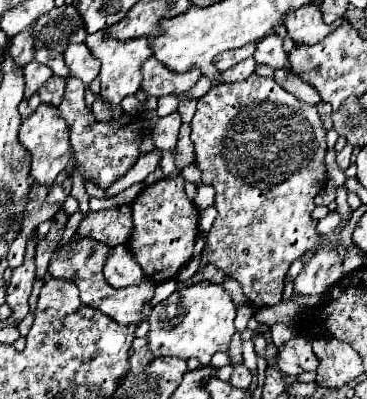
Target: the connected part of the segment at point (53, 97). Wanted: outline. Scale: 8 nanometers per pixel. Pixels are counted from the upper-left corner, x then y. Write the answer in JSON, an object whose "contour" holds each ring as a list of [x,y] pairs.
{"contour":[[[53,75],[51,79],[47,79],[43,89],[39,89],[39,97],[43,103],[51,103],[57,107],[63,99],[63,91],[65,91],[65,79]]]}

